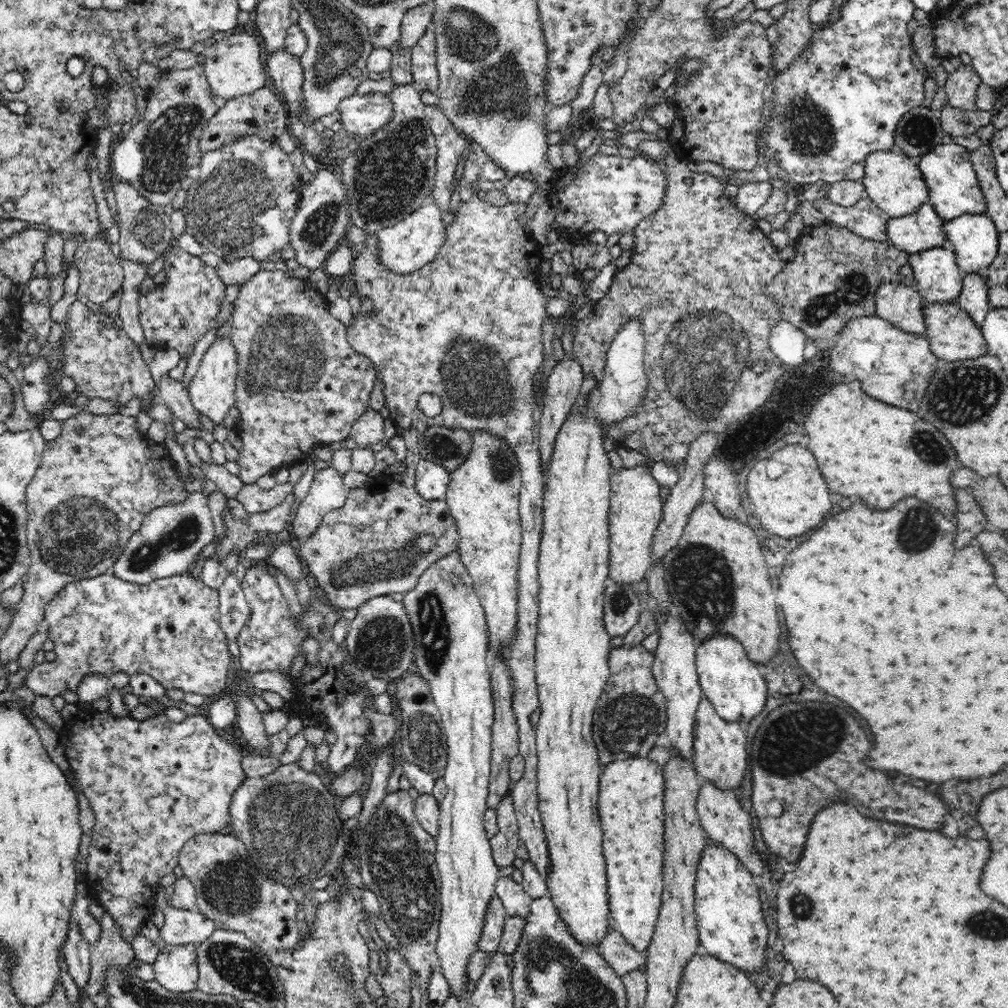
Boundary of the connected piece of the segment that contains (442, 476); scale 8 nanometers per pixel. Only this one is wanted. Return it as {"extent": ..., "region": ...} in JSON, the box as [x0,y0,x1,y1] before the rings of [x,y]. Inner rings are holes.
{"extent":[413,458,450,501],"region":[[[421,458],[413,478],[416,492],[426,501],[445,498],[450,479],[450,471],[446,467]]]}

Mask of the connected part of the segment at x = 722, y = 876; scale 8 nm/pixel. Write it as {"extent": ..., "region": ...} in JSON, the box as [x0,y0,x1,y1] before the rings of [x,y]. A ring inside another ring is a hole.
{"extent":[694,840,768,972],"region":[[[710,840],[697,859],[696,872],[694,908],[699,942],[704,950],[743,972],[760,972],[760,968],[766,963],[768,928],[753,874],[723,843]]]}

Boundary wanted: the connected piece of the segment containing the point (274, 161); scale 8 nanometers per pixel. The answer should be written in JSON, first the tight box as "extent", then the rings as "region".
{"extent":[182,134,303,262],"region":[[[254,134],[240,135],[203,153],[198,165],[199,177],[204,178],[204,182],[198,184],[200,196],[187,196],[186,208],[182,210],[185,213],[186,232],[196,238],[206,252],[221,256],[222,260],[227,255],[231,260],[254,257],[260,262],[289,246],[288,226],[296,214],[303,181],[292,169],[288,153],[277,142],[258,138]]]}

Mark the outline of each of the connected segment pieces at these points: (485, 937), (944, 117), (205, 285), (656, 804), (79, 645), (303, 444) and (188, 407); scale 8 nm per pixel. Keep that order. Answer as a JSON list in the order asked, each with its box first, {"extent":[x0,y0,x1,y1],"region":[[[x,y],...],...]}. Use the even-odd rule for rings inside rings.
[{"extent":[476,896,507,952],"region":[[[498,896],[490,902],[486,916],[484,916],[484,926],[480,940],[476,944],[476,951],[494,952],[500,950],[500,938],[504,932],[504,920],[507,913],[503,903],[498,899]]]},{"extent":[938,102,994,143],"region":[[[949,102],[942,107],[938,112],[940,117],[940,125],[944,130],[944,142],[948,143],[950,140],[945,137],[949,136],[970,136],[975,133],[980,127],[986,126],[993,120],[994,111],[976,110],[962,110],[961,108],[954,108]]]},{"extent":[139,246,226,357],"region":[[[174,246],[162,260],[168,282],[157,286],[146,295],[139,295],[139,319],[145,340],[158,350],[177,350],[180,357],[193,354],[196,343],[206,336],[208,330],[217,326],[218,314],[226,298],[226,284],[214,267],[204,263],[184,249]]]},{"extent":[598,759,664,953],"region":[[[618,759],[602,768],[598,810],[610,924],[632,948],[643,953],[656,926],[664,886],[664,792],[664,774],[660,764],[651,759]]]},{"extent":[24,571,232,699],"region":[[[109,571],[96,575],[94,578],[77,579],[76,582],[68,582],[65,586],[62,586],[61,590],[56,591],[53,598],[45,604],[43,620],[48,622],[46,631],[48,631],[48,639],[54,642],[53,651],[56,658],[51,662],[44,661],[41,664],[35,664],[32,670],[24,676],[24,686],[32,690],[35,695],[47,696],[51,699],[60,695],[70,698],[76,693],[76,688],[78,688],[78,684],[82,682],[84,676],[101,674],[109,677],[116,672],[125,672],[129,676],[136,672],[144,672],[157,680],[166,690],[178,688],[184,692],[201,694],[204,697],[226,691],[226,674],[228,674],[228,664],[230,664],[232,654],[228,651],[228,639],[220,626],[219,591],[202,582],[200,578],[195,579],[188,574],[182,574],[159,578],[150,582],[150,584],[134,584],[114,576]]]},{"extent":[231,269,376,484],"region":[[[260,269],[256,272],[255,276],[252,276],[252,278],[244,284],[244,286],[240,287],[238,299],[233,302],[234,311],[232,312],[231,319],[231,340],[232,345],[236,348],[236,355],[238,355],[234,406],[240,410],[240,424],[238,424],[238,428],[240,428],[240,440],[242,440],[242,450],[239,451],[237,463],[240,466],[238,477],[240,477],[240,480],[244,482],[244,484],[254,484],[260,476],[274,473],[277,468],[282,466],[289,466],[296,458],[305,458],[305,455],[308,454],[310,448],[312,448],[314,444],[320,444],[320,442],[330,444],[331,442],[344,440],[351,433],[354,422],[356,422],[362,414],[367,412],[369,391],[374,388],[374,379],[376,378],[373,362],[370,358],[357,354],[349,346],[347,342],[347,329],[340,320],[331,316],[329,311],[324,308],[325,301],[322,300],[322,296],[318,296],[318,298],[312,300],[312,304],[318,306],[318,308],[314,308],[314,310],[310,310],[308,304],[300,304],[300,296],[304,296],[306,290],[309,289],[310,288],[306,288],[304,280],[292,278],[292,276],[286,274],[285,271]],[[300,324],[304,324],[304,330],[306,330],[304,334],[300,334],[300,328],[296,328],[296,326],[300,326]]]},{"extent":[159,375,205,430],"region":[[[167,375],[159,380],[159,399],[161,399],[174,414],[175,419],[184,423],[186,429],[205,430],[199,420],[199,414],[194,409],[189,395],[189,387],[182,381],[176,381]]]}]

